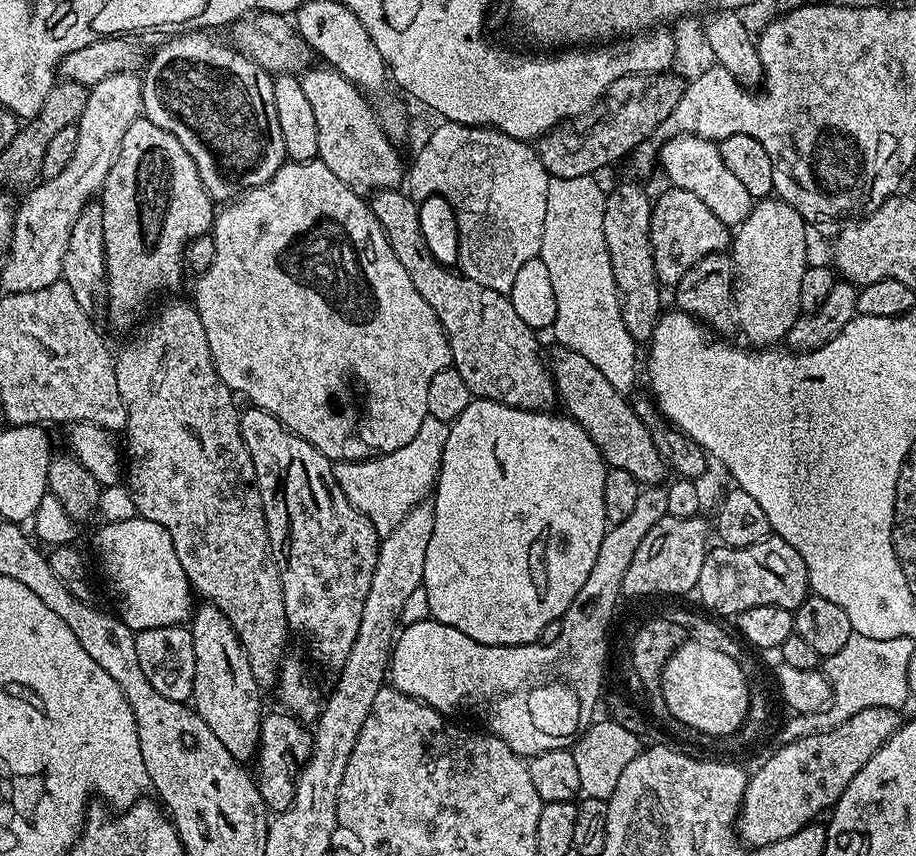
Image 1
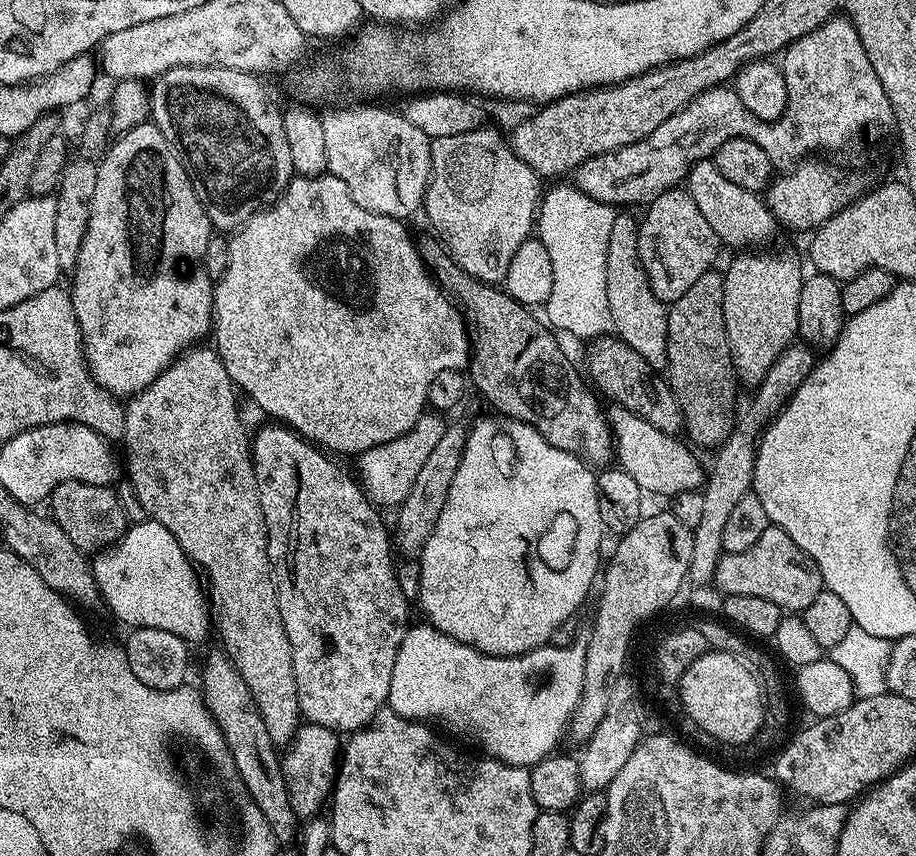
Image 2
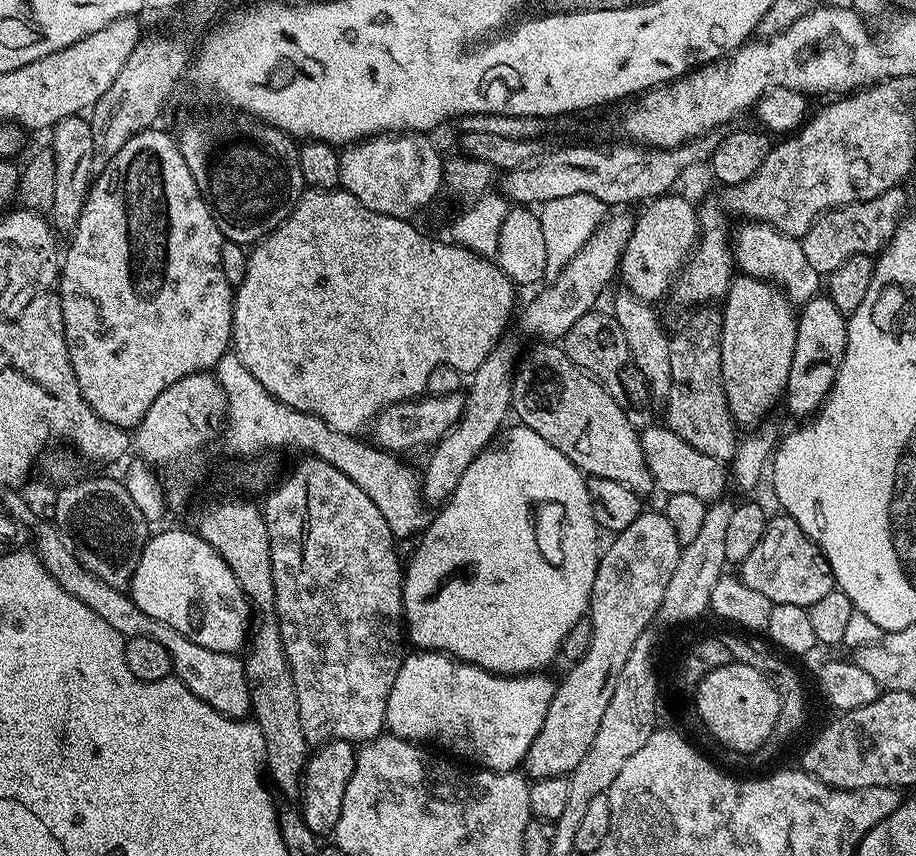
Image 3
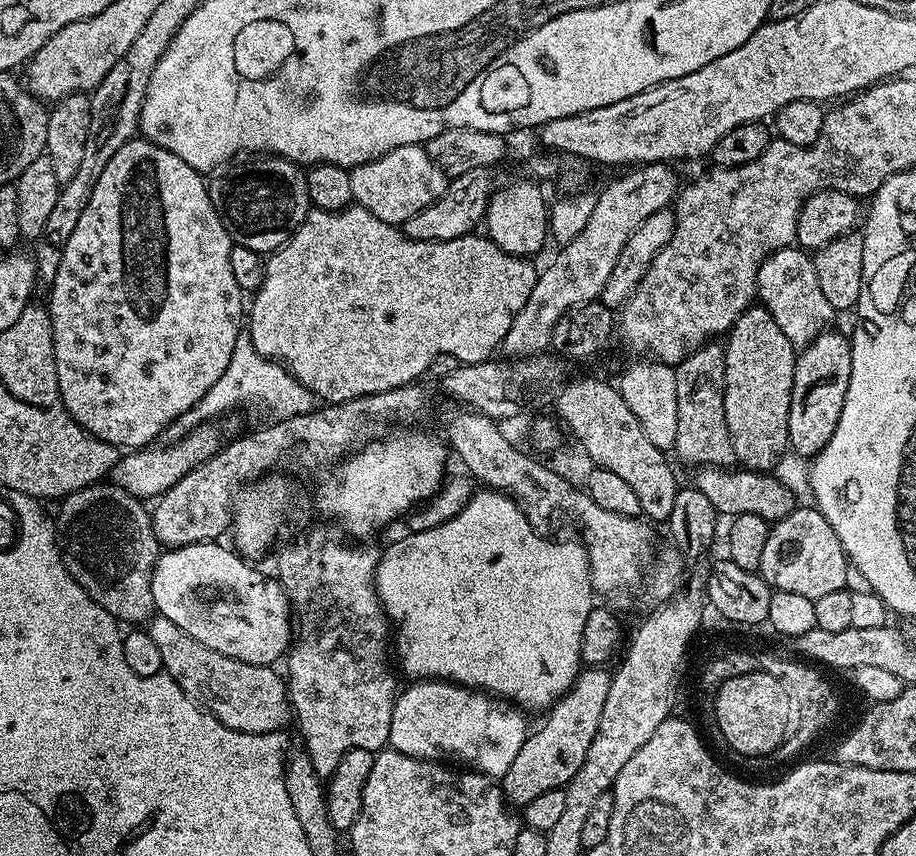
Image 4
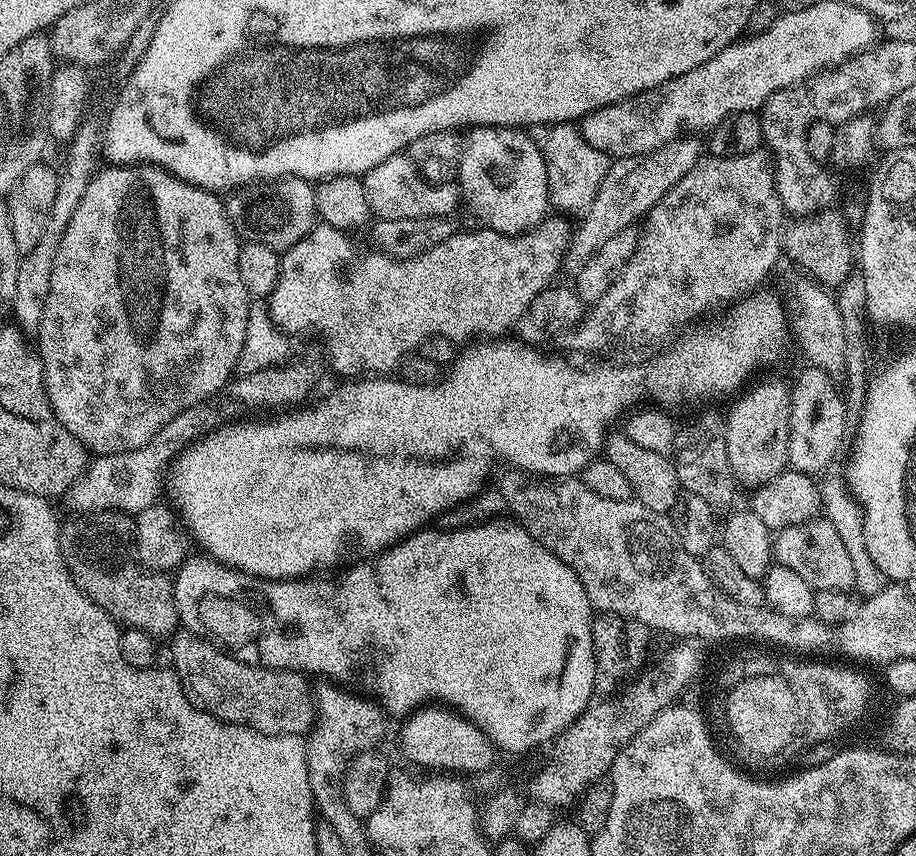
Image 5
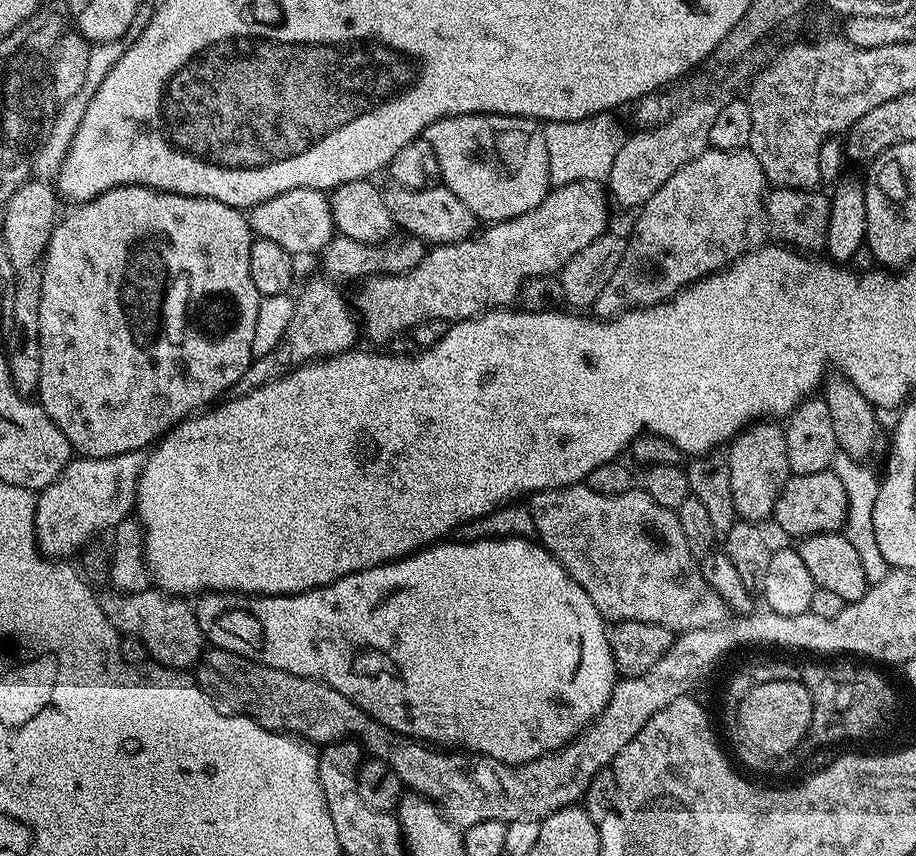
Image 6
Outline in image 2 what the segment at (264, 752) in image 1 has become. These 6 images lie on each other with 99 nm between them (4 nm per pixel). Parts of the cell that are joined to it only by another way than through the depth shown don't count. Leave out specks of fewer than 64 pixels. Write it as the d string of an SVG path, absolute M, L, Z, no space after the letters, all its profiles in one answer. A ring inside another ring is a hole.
M307 722L301 723L294 734L292 743L283 753L280 772L284 775L284 786L290 806L301 821L307 822L321 815L320 807L329 803L332 790L338 775L338 753L342 740L337 733L326 726Z

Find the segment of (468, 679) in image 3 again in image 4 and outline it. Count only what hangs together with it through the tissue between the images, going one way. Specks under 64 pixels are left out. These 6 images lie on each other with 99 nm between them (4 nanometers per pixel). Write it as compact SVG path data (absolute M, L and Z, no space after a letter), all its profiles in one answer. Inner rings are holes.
M418 680L407 685L409 688L399 693L394 702L394 718L390 718L390 738L388 744L395 752L402 754L410 754L414 758L422 758L423 760L435 760L455 762L457 765L463 766L468 770L475 770L482 773L483 776L499 778L506 774L506 770L510 770L510 762L514 762L514 757L518 755L518 750L522 750L522 742L528 736L530 725L524 721L525 713L515 706L509 706L505 701L499 698L493 698L489 693L483 690L473 690L465 688L462 684L454 684L447 680Z

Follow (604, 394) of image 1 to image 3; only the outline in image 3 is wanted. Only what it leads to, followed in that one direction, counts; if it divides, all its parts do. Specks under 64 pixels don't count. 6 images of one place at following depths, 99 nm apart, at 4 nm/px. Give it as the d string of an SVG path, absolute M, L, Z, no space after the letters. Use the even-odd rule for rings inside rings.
M667 426L643 429L640 432L640 441L653 485L657 489L661 488L664 494L694 494L694 498L715 502L727 493L724 492L727 488L730 488L730 472L725 461L710 458L710 454L702 454L702 450L694 450L690 442L678 438L678 434L674 434L674 430Z

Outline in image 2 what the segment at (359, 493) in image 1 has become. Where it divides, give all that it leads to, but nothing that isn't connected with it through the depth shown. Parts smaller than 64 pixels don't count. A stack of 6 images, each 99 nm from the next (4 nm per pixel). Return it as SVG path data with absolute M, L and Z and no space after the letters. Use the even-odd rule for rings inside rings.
M425 414L414 422L414 426L406 434L386 442L382 446L374 446L370 450L355 457L354 464L360 471L358 483L364 490L364 495L381 509L395 509L410 494L410 486L414 486L414 478L418 478L426 458L429 457L434 446L441 440L446 427L445 421L436 414Z

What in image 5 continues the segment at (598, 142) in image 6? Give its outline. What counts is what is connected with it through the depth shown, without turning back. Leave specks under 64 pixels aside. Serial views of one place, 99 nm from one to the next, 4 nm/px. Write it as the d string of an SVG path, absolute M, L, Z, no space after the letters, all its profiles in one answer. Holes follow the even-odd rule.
M575 123L554 124L547 132L548 137L542 140L542 151L548 175L548 203L560 214L583 214L594 202L602 178L606 178L610 157L602 150L594 150L594 146L582 138Z

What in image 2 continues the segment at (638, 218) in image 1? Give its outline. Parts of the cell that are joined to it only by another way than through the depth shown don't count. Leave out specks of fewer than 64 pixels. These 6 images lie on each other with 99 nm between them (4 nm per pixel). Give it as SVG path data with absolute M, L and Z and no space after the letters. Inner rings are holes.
M618 214L610 226L610 242L606 242L606 302L610 302L612 332L623 344L628 344L648 364L668 363L668 309L650 290L650 282L638 258L637 217Z

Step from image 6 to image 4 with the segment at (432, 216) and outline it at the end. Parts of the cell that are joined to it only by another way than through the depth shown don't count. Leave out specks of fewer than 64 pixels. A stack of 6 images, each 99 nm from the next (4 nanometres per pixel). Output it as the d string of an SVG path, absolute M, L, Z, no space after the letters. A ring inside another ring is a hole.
M419 144L398 146L398 150L390 150L350 171L350 190L353 201L359 207L370 210L374 218L382 218L382 222L397 226L404 225L407 220L414 218L414 214L418 214L418 210L426 210L434 201L442 198L442 194L448 188L448 181L449 177L445 176L443 170L430 158L427 147Z

